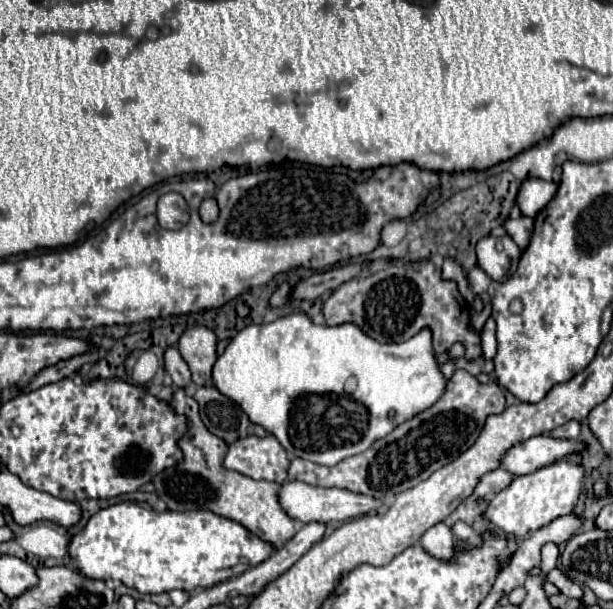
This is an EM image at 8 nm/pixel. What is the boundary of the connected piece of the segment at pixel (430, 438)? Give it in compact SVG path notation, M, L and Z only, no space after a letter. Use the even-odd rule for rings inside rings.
M455 369L443 397L433 407L401 423L387 437L375 441L365 453L347 457L333 467L295 457L289 465L289 479L391 499L391 495L411 489L419 481L425 481L425 477L429 477L437 469L445 467L449 461L455 461L459 453L463 453L465 449L469 449L469 445L473 445L473 441L477 441L477 433L481 433L481 425L485 425L485 417L501 413L501 409L505 409L505 397L497 383L483 385L467 371Z

